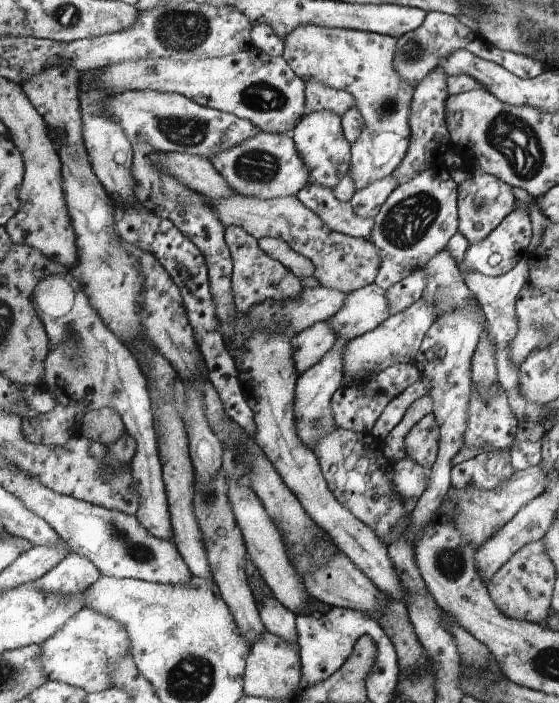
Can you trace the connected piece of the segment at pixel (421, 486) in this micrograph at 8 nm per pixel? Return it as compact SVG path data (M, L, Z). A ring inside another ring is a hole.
M406 456L404 459L391 464L391 467L394 469L393 481L400 496L405 499L419 499L427 486L428 479L423 473L422 466Z

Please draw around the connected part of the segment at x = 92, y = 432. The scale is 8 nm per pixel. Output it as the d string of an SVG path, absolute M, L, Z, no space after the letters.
M112 408L92 410L81 420L80 434L107 447L120 440L124 432L126 432L124 422Z

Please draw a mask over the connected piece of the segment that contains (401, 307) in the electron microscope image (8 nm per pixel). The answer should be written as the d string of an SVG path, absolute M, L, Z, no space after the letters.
M424 267L415 268L410 276L385 290L390 316L408 310L414 302L421 299L422 292L426 288L426 278L428 274Z

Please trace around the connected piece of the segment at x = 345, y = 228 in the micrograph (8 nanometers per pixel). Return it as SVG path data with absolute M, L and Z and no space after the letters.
M307 184L297 194L298 200L309 208L330 230L371 240L373 218L358 216L349 202L340 202L331 188Z

